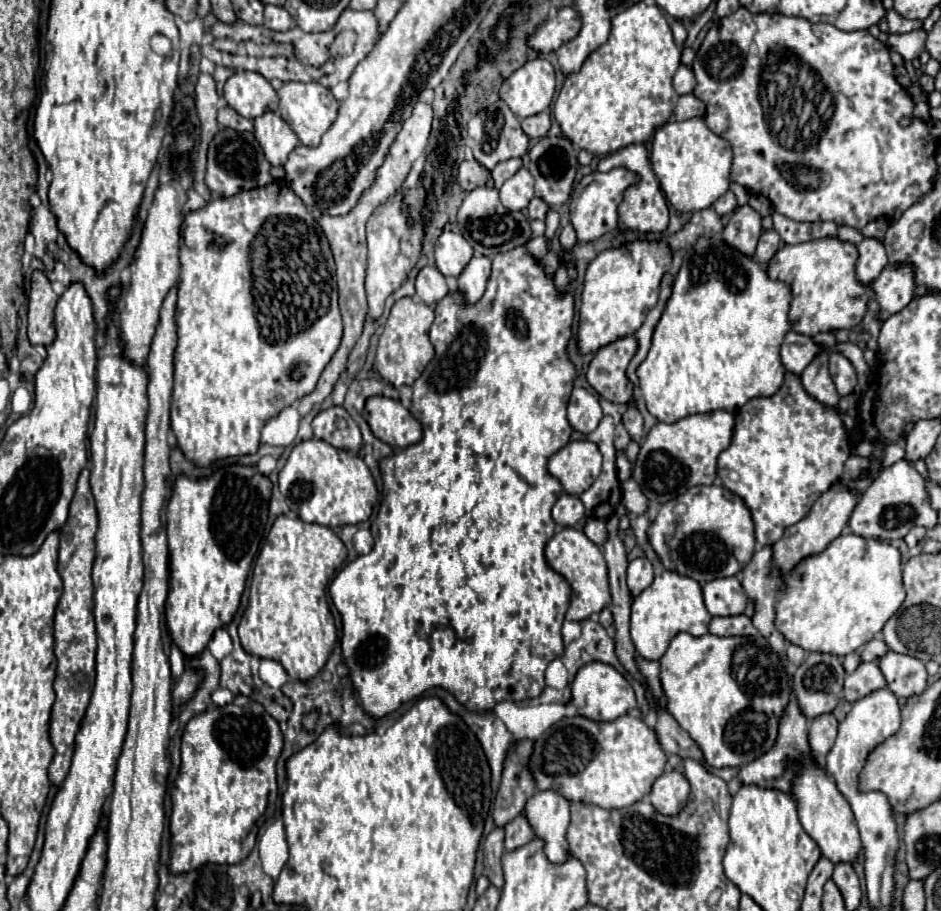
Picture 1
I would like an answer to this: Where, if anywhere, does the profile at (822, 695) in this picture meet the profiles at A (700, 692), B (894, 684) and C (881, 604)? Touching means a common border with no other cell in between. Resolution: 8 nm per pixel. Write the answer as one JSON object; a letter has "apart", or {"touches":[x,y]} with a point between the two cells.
{"A":{"touches":[790,684]},"B":"apart","C":{"touches":[823,653]}}

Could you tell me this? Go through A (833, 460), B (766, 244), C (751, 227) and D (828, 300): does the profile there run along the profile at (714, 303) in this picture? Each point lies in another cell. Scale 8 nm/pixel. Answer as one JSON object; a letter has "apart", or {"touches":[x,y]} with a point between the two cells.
{"A":{"touches":[762,397]},"B":{"touches":[758,262]},"C":{"touches":[734,249]},"D":{"touches":[789,290]}}

